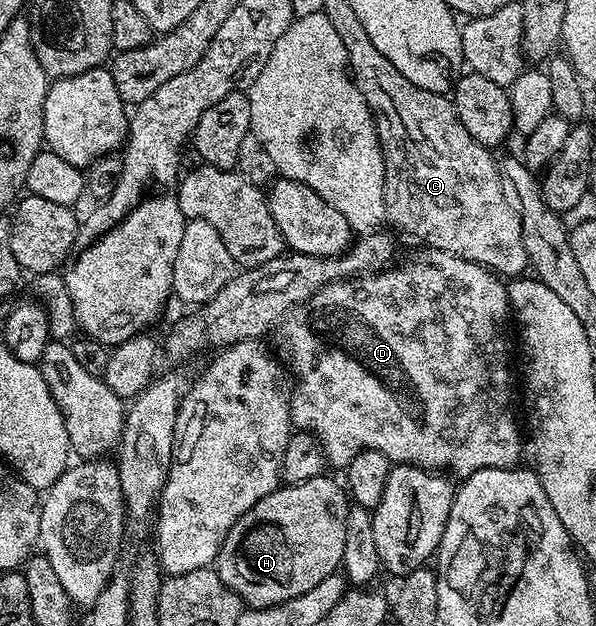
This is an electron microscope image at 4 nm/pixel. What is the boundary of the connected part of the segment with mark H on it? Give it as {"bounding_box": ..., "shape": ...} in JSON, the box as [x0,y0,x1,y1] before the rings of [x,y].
{"bounding_box":[213,473,352,608],"shape":[[[324,473],[309,481],[280,485],[276,491],[257,501],[257,505],[253,505],[253,509],[239,518],[233,529],[229,529],[213,566],[223,584],[248,608],[276,607],[293,597],[301,597],[309,593],[313,585],[321,585],[325,577],[340,570],[352,504],[344,484],[330,479],[329,475]]]}

